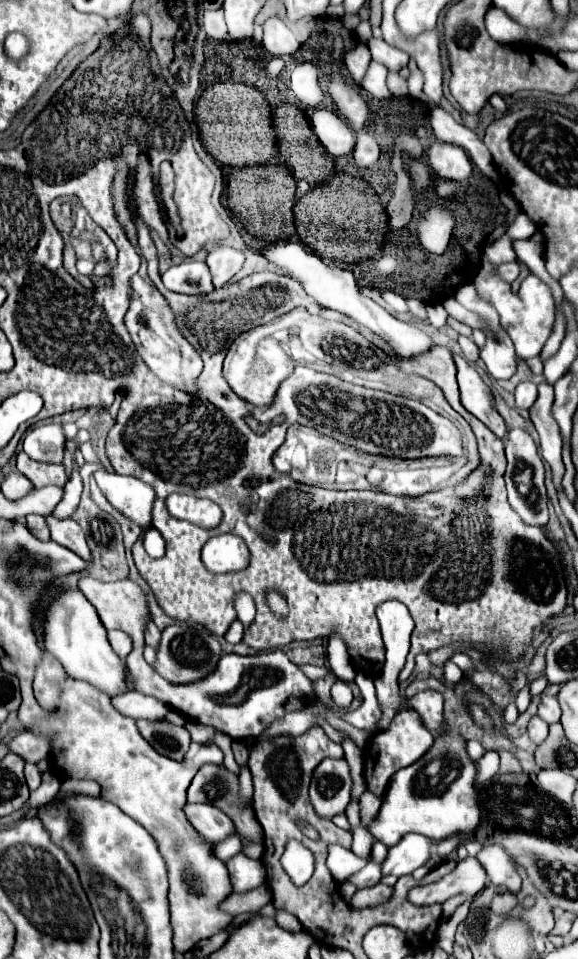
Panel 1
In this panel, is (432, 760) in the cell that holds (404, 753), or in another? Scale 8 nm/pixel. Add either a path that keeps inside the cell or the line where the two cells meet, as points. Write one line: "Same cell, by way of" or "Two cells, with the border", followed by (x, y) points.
Two cells, with the border (382, 799), (393, 775), (397, 774), (398, 770), (410, 766), (410, 764), (414, 764), (414, 762), (422, 758), (434, 745), (435, 734)

